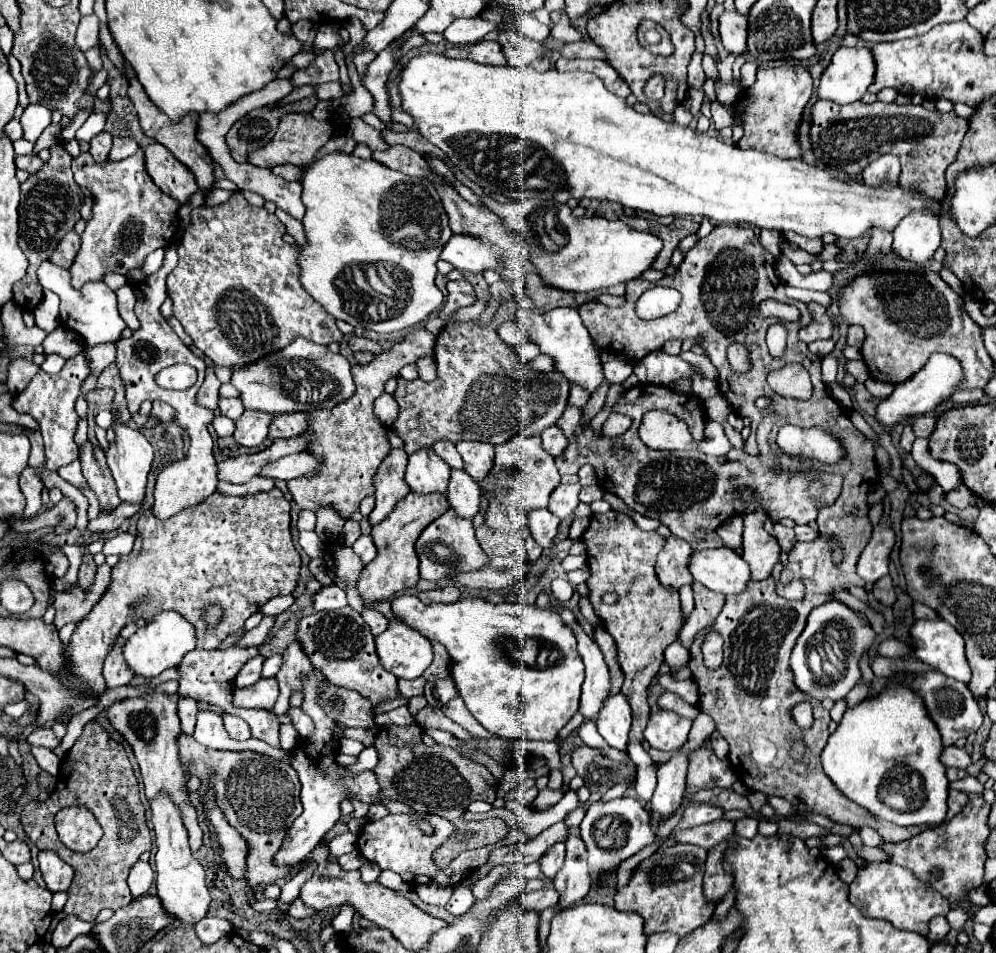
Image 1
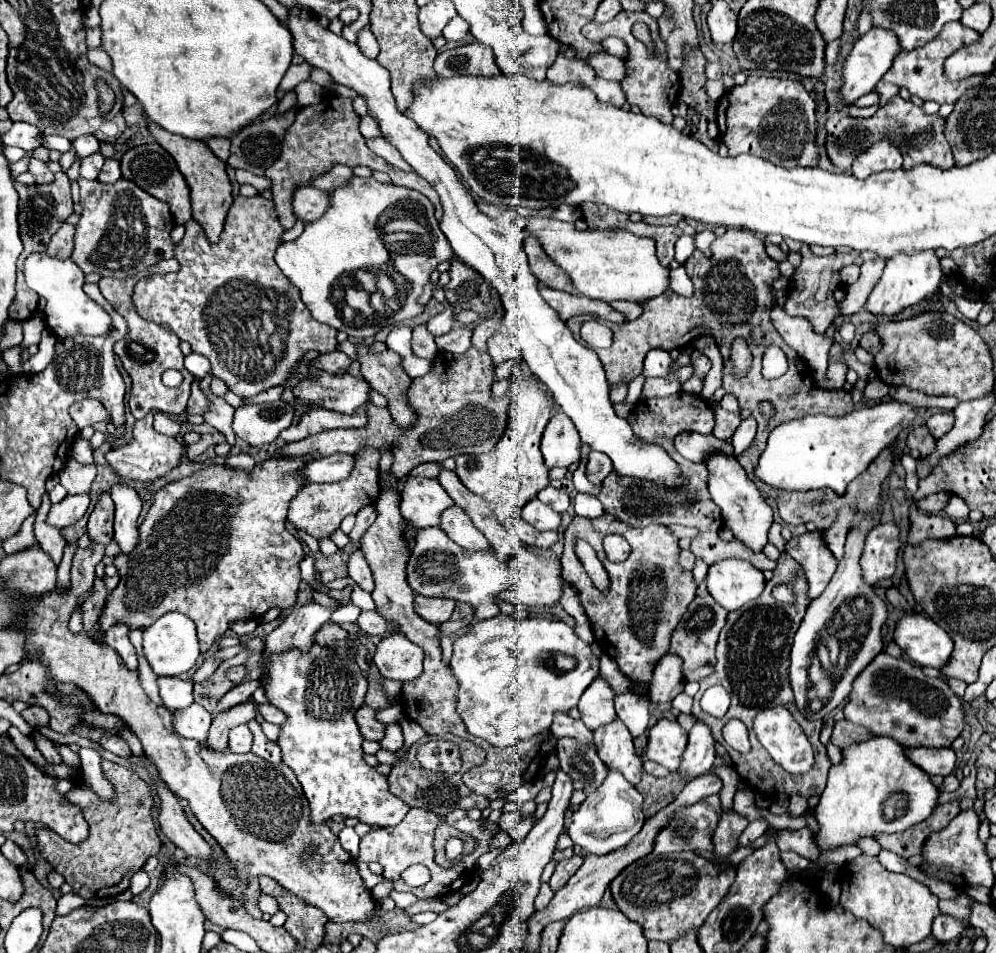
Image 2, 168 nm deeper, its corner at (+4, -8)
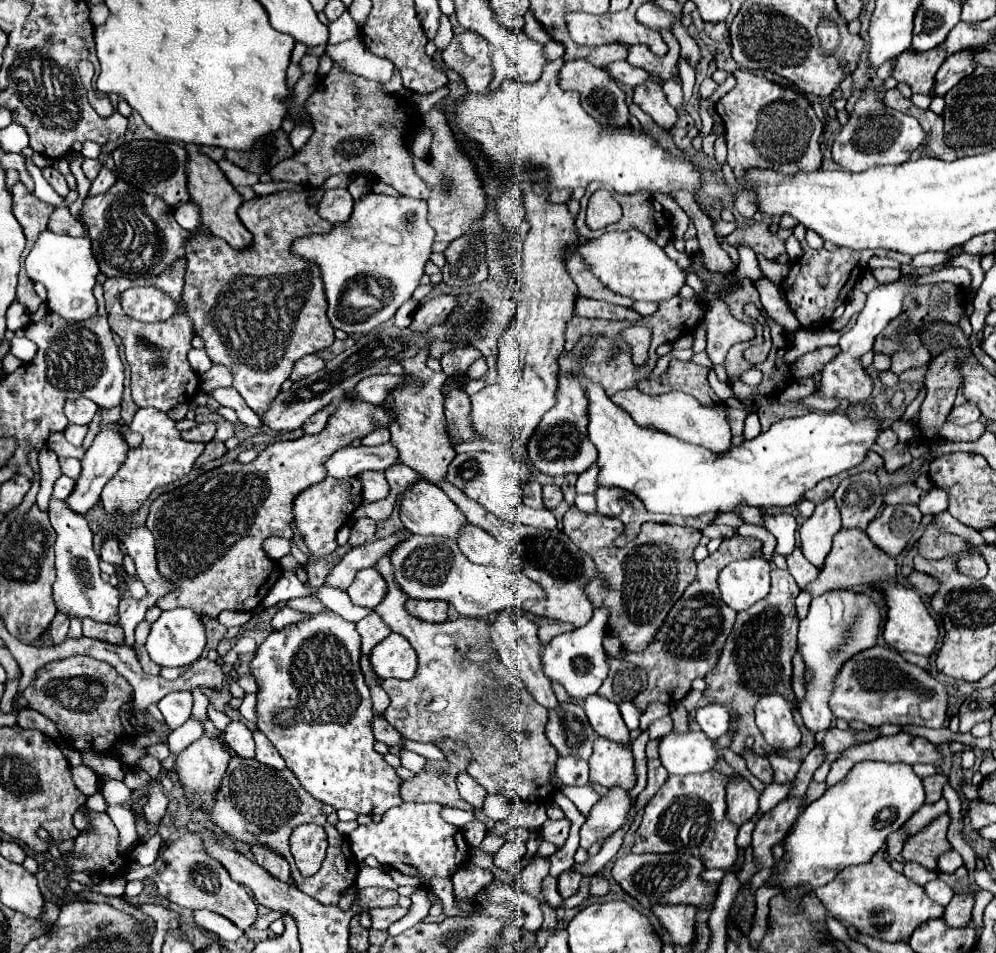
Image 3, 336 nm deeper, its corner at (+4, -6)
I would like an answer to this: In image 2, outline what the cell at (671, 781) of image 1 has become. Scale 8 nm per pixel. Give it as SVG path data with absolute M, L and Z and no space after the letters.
M697 720L693 730L689 732L689 742L681 758L681 766L677 768L677 774L681 778L689 778L689 776L695 778L699 774L709 772L713 762L715 762L715 748L713 748L711 730Z

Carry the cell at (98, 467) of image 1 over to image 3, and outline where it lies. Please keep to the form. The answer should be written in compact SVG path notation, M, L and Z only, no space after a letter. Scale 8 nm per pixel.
M109 538L109 540L103 542L103 548L101 548L101 560L115 564L115 566L123 572L123 554L121 554L119 542L117 542L115 538Z

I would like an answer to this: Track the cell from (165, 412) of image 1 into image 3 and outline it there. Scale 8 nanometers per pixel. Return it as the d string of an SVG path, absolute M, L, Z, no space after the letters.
M213 364L203 376L201 376L201 384L203 390L213 390L217 386L231 386L233 382L233 374L229 372L229 368L225 368L223 364Z

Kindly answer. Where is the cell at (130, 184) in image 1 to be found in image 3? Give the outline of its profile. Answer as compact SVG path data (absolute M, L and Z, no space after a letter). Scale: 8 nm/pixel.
M117 180L107 194L99 194L99 196L85 200L81 216L89 228L89 238L93 242L93 254L99 262L99 268L109 278L115 278L115 276L125 276L131 280L155 278L161 272L169 270L177 258L185 258L185 242L191 240L195 234L199 234L199 232L181 228L173 216L173 208L165 204L161 198L141 192L123 180Z

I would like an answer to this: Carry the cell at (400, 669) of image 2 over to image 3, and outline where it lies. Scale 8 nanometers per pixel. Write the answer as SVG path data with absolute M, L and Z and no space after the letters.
M391 634L379 642L373 648L369 660L381 678L411 680L417 672L417 654L401 634Z

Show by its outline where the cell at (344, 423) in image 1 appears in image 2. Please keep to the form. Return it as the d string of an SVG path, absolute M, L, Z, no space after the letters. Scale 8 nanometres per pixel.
M361 450L361 454L355 454L355 466L349 474L349 478L335 482L335 484L305 484L297 496L291 500L287 518L291 524L299 530L305 530L313 534L317 540L327 538L331 532L335 532L341 524L341 520L349 514L357 514L363 506L375 504L381 486L379 486L379 460L381 454L377 450Z

